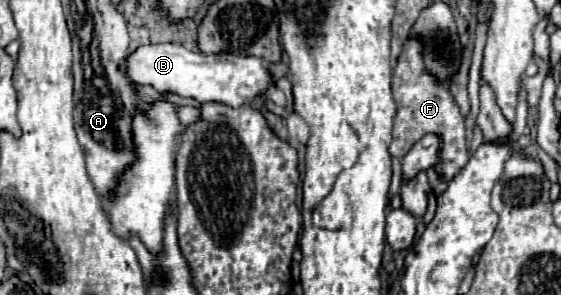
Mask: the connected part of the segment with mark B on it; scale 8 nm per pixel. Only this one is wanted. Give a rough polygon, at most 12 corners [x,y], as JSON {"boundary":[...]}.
{"boundary":[[138,46],[122,64],[158,92],[238,108],[264,96],[262,58]]}

